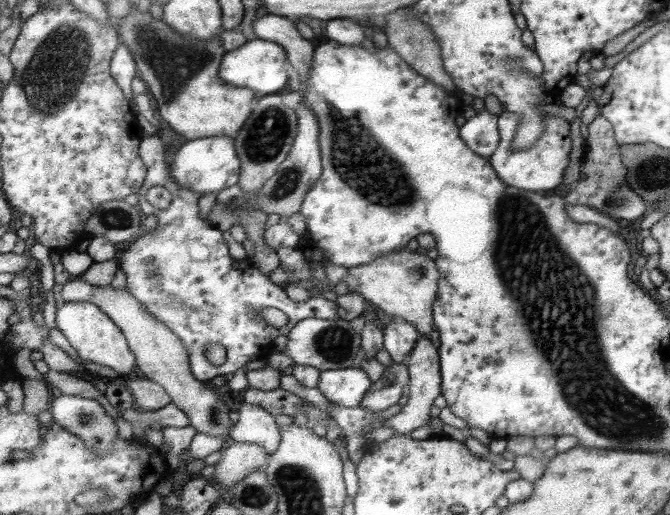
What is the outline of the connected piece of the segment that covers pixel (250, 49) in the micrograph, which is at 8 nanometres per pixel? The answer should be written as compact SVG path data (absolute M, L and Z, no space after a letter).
M253 39L242 47L226 52L220 66L220 77L238 88L252 88L259 95L271 95L280 92L288 82L288 72L284 70L283 45L275 41Z

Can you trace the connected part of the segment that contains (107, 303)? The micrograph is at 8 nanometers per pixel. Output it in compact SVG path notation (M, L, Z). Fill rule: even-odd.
M73 278L64 284L62 290L63 298L67 302L91 302L100 305L109 317L123 331L127 339L127 344L134 352L136 366L148 380L161 384L168 393L171 394L172 402L190 419L190 426L197 432L202 432L208 436L229 436L233 427L230 422L230 410L224 402L222 396L217 392L204 386L200 379L191 371L190 353L186 345L172 332L171 328L148 312L143 307L142 301L136 300L126 288L114 288L113 286L96 286L90 284L83 278Z

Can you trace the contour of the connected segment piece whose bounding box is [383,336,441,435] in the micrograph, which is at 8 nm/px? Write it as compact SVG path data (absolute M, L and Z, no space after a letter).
M419 337L414 350L406 359L406 365L409 368L410 377L410 396L408 396L408 402L401 407L401 411L398 412L398 414L395 414L392 418L386 419L383 423L383 426L392 428L398 435L409 434L412 430L420 428L420 426L431 424L430 410L432 410L432 406L435 406L434 401L436 401L436 398L441 396L439 351L436 347L433 347L430 337Z

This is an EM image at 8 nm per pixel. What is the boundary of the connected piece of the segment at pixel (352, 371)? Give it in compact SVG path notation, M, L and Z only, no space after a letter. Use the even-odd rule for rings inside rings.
M358 366L320 371L317 388L330 402L348 408L360 407L373 382Z

